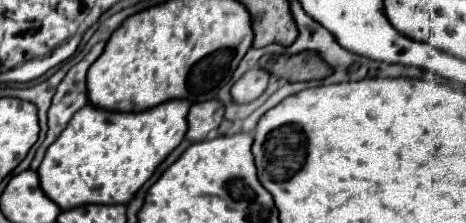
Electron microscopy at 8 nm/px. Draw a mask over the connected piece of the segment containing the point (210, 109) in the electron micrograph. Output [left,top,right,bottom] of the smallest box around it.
[186,100,224,142]

